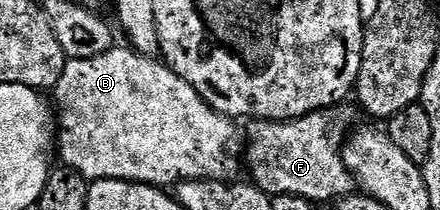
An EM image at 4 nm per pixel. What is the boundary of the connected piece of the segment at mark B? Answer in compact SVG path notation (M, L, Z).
M124 44L113 46L110 52L102 56L94 56L90 60L78 60L77 58L65 61L64 71L58 80L54 91L54 114L58 119L58 158L63 165L68 166L74 172L78 172L89 180L98 178L109 178L110 180L122 180L123 182L141 182L147 186L157 188L172 188L178 182L185 182L186 179L198 180L199 178L212 178L216 182L230 182L239 179L242 174L242 162L238 157L239 144L236 144L236 126L233 119L225 118L218 113L182 76L178 76L170 67L164 65L163 61L147 54L139 54L136 50Z

